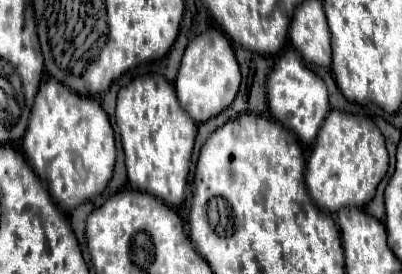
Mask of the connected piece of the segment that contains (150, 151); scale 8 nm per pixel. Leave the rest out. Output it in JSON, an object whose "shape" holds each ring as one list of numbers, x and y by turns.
{"shape":[[150,73,122,87,116,103,116,125,122,137,130,187,146,191,174,209,180,207,188,185,196,123,178,103,174,85,166,77]]}

